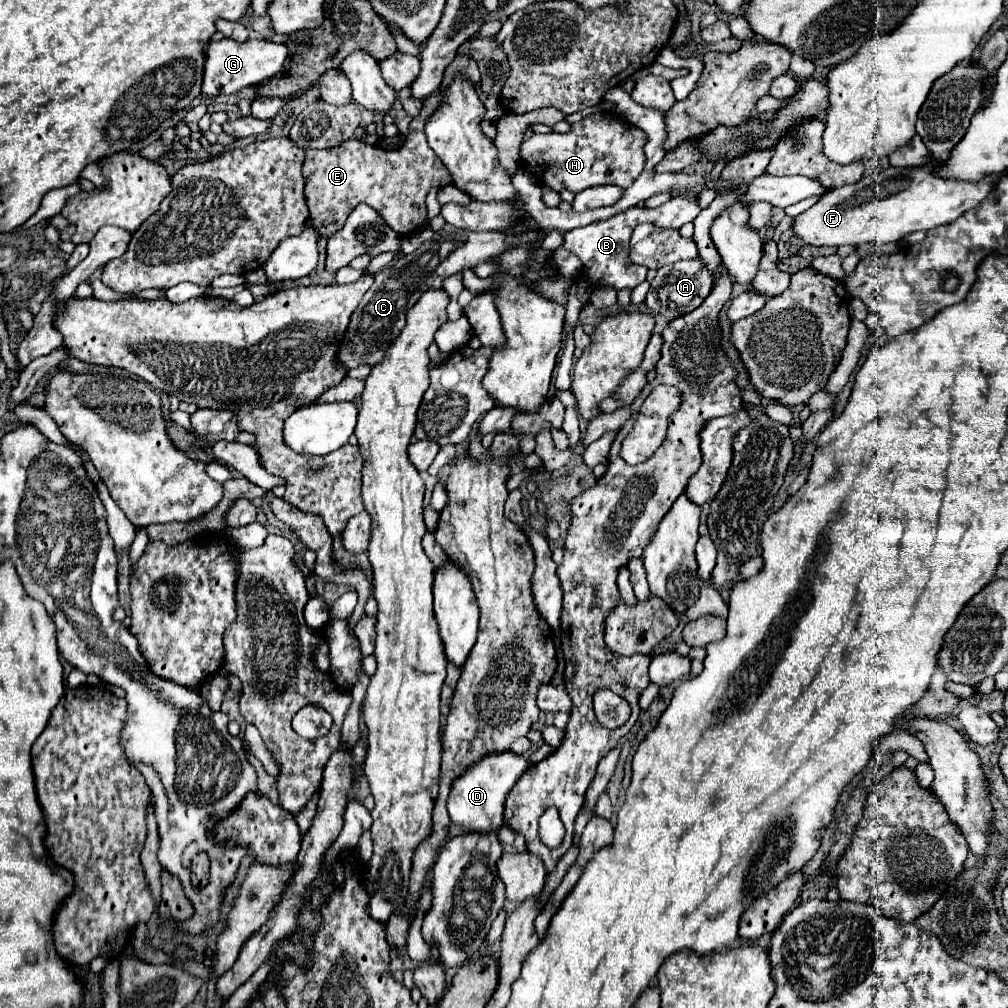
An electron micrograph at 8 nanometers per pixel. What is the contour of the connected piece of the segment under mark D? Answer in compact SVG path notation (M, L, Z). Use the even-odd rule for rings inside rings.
M513 752L503 754L489 754L485 762L477 762L473 770L467 770L457 778L457 782L451 786L449 798L447 798L447 810L455 824L471 830L471 832L493 832L503 824L503 810L505 810L505 798L509 796L511 788L517 784L521 774L529 768L529 762Z

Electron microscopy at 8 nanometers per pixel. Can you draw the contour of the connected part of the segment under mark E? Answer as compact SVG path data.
M433 94L423 102L421 114L417 118L413 118L413 122L409 126L409 134L397 150L383 150L379 146L365 144L365 142L353 140L353 138L349 142L343 142L343 146L335 146L335 148L329 148L329 150L307 150L307 158L305 158L305 164L303 164L303 176L307 180L305 196L307 196L311 224L315 226L315 232L319 236L329 238L337 230L341 230L349 212L361 202L375 208L383 216L383 220L401 236L409 236L409 234L427 226L427 208L425 208L427 192L431 190L431 186L451 184L449 172L445 170L445 166L441 164L437 154L433 154L433 150L427 146L427 138L425 138L425 132L423 132L423 124L427 122L427 118L437 108L437 102L439 102L439 94Z

